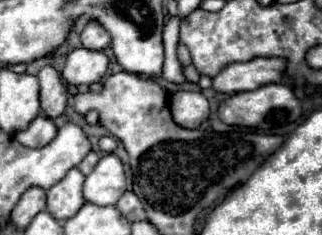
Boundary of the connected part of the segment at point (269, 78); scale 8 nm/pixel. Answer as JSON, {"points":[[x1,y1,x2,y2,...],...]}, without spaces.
{"points":[[253,58,249,62,237,62,223,68,215,76,213,88,225,94,257,90,265,84,281,82,285,78,285,72,287,72,285,58]]}

